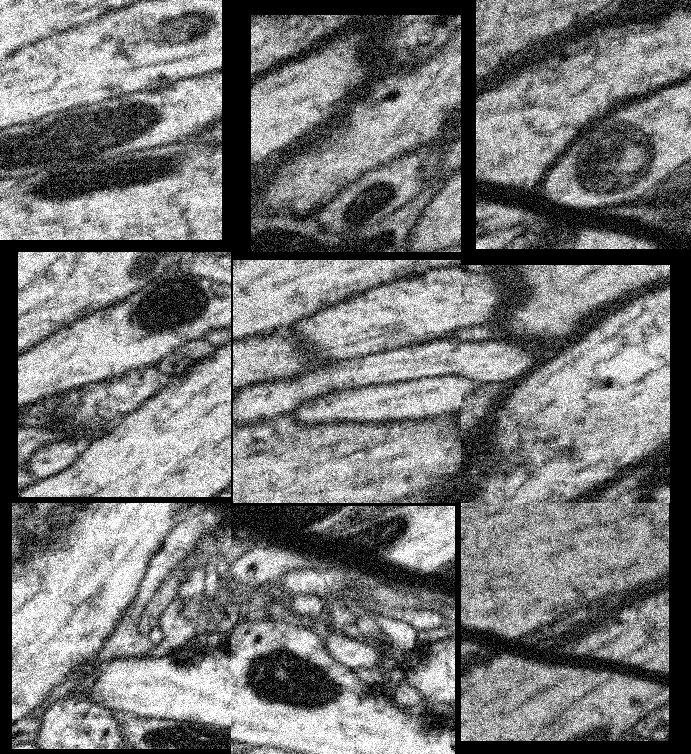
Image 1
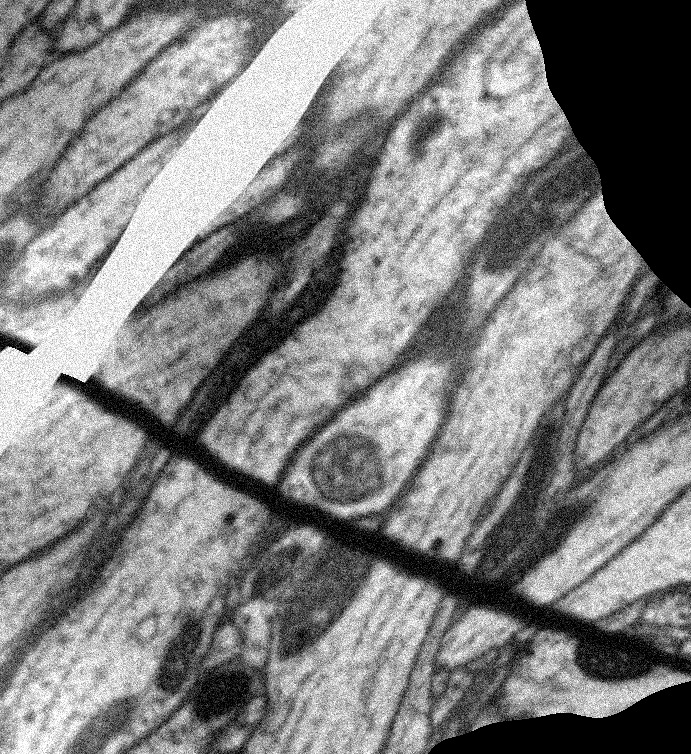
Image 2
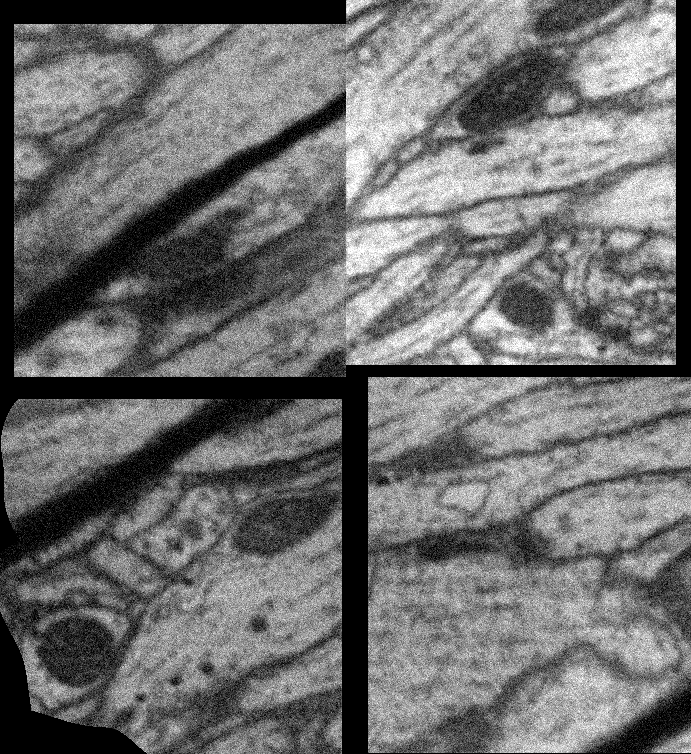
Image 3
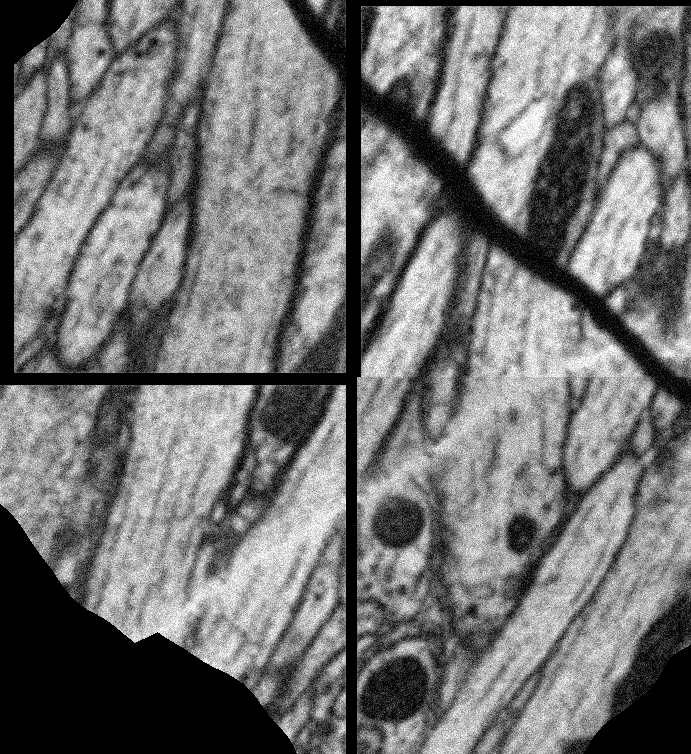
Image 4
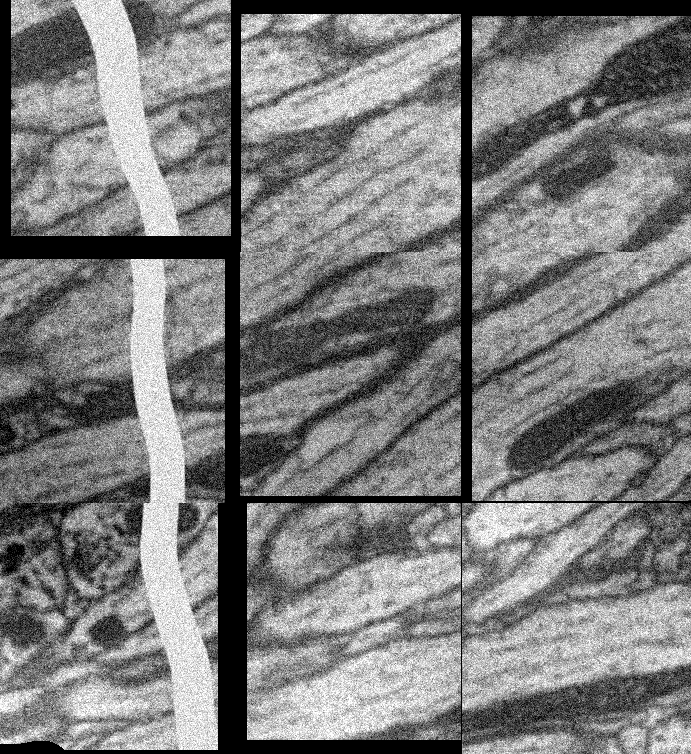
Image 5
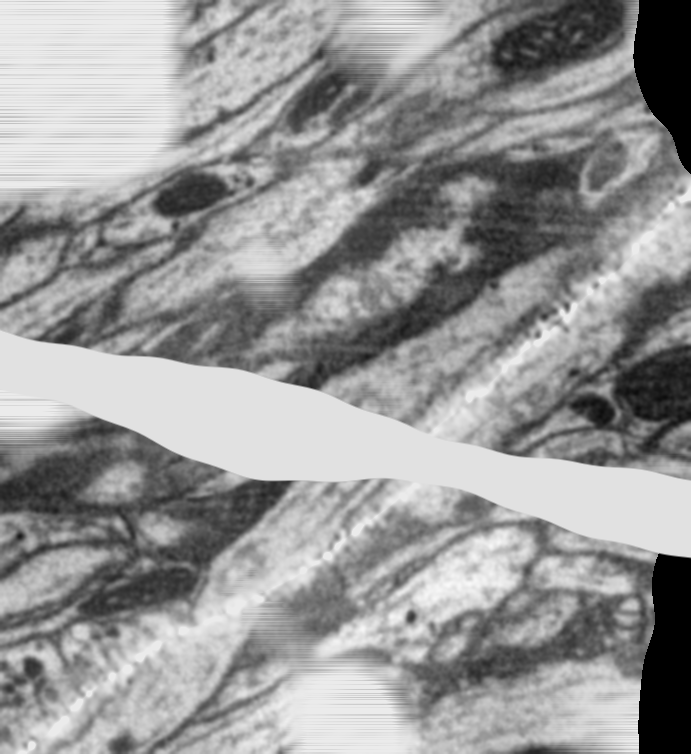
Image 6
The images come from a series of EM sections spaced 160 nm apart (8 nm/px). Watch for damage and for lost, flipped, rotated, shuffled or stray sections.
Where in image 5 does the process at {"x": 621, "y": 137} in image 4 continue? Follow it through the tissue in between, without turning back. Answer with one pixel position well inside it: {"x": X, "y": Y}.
{"x": 660, "y": 438}

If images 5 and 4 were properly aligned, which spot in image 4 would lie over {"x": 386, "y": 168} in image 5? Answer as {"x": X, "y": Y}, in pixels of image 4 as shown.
{"x": 251, "y": 144}

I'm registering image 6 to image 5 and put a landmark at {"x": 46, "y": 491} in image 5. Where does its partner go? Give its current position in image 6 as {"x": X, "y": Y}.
{"x": 23, "y": 609}

